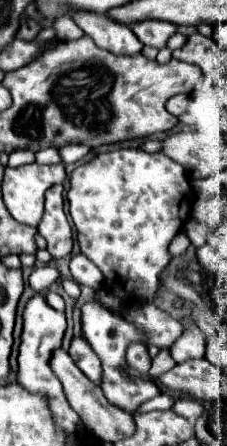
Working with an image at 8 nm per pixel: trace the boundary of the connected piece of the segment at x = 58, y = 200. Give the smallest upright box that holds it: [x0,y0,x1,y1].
[38,184,74,258]

